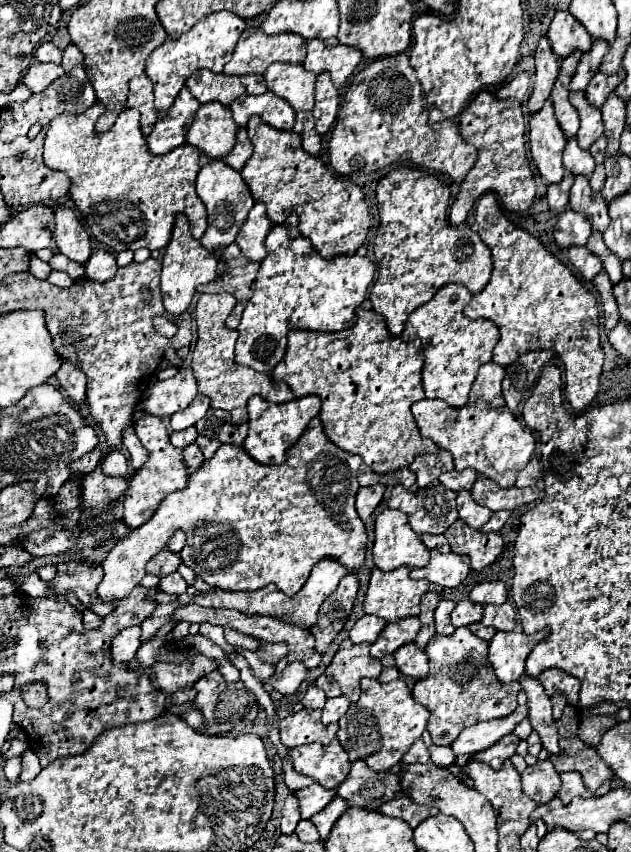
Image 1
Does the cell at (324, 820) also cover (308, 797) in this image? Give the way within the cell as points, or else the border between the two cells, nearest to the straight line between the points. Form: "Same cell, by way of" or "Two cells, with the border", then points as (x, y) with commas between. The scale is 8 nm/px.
Two cells, with the border (311, 819), (312, 816), (314, 816), (314, 814), (317, 814), (320, 810), (323, 810), (337, 795)

